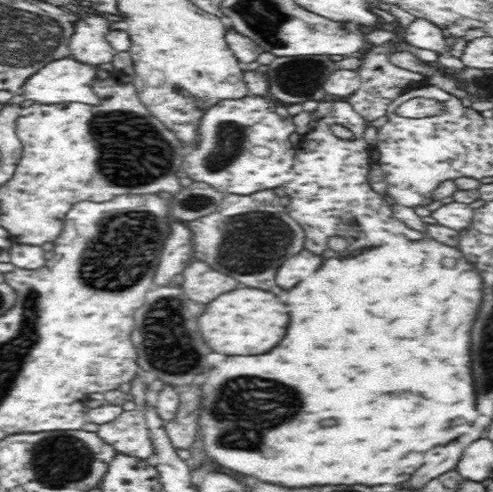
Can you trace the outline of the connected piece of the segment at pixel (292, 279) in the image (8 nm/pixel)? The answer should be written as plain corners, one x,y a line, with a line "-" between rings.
302,249
302,252
294,254
292,258
288,258
278,274
276,274
276,282
280,288
292,288
296,286
300,280
304,280
306,276
310,276
312,272
316,272
320,266
322,266
323,255
318,256
318,254
308,252
308,249

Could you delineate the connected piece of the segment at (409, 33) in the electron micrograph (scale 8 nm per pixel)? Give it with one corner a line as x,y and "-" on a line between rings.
416,17
404,30
406,43
416,46
416,48
435,52
437,54
436,61
442,66
453,70
465,68
461,58
451,53
451,47
446,44
443,30
433,22

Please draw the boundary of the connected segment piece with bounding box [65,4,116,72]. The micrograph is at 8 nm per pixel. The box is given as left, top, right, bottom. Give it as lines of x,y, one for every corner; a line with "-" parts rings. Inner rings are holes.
68,4
65,9
79,15
75,33
69,40
70,57
92,67
101,67
104,72
116,54
104,37
111,30
110,21
102,15
87,13
80,6

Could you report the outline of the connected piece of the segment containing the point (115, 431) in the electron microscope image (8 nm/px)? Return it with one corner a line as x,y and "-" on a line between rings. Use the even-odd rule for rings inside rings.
140,409
122,412
114,420
98,425
96,434
118,453
147,459
154,453
146,416

